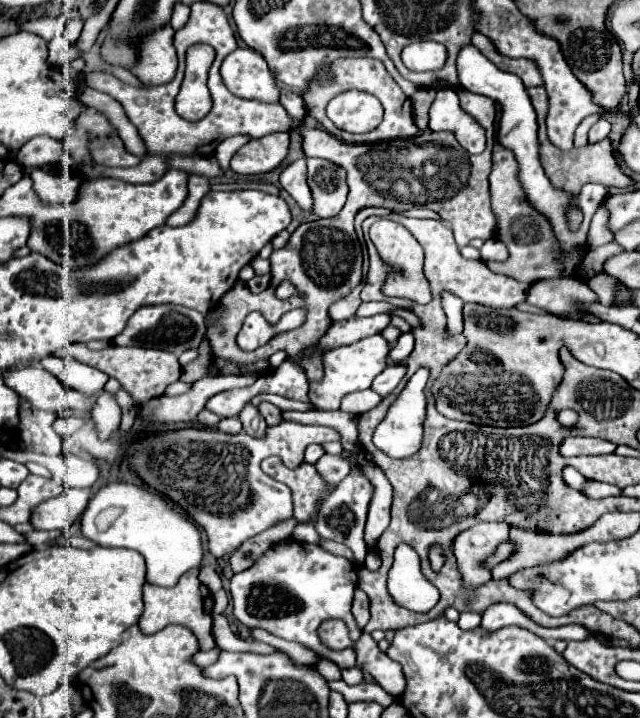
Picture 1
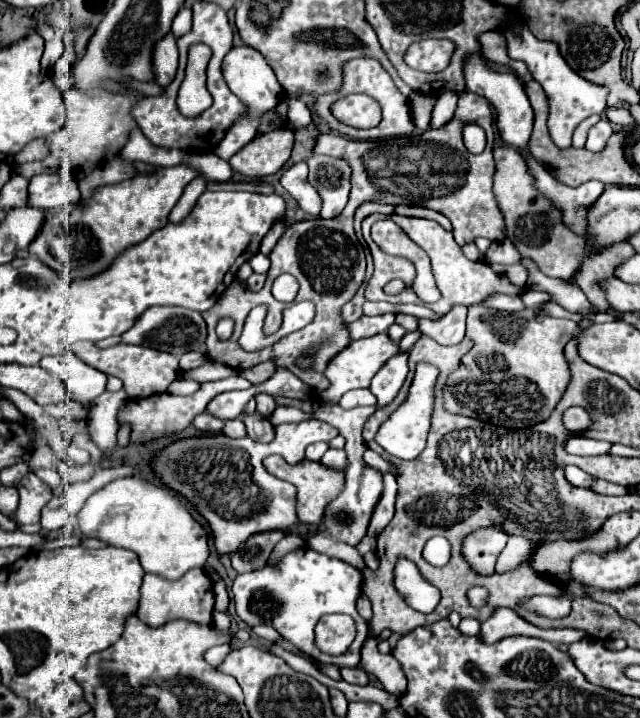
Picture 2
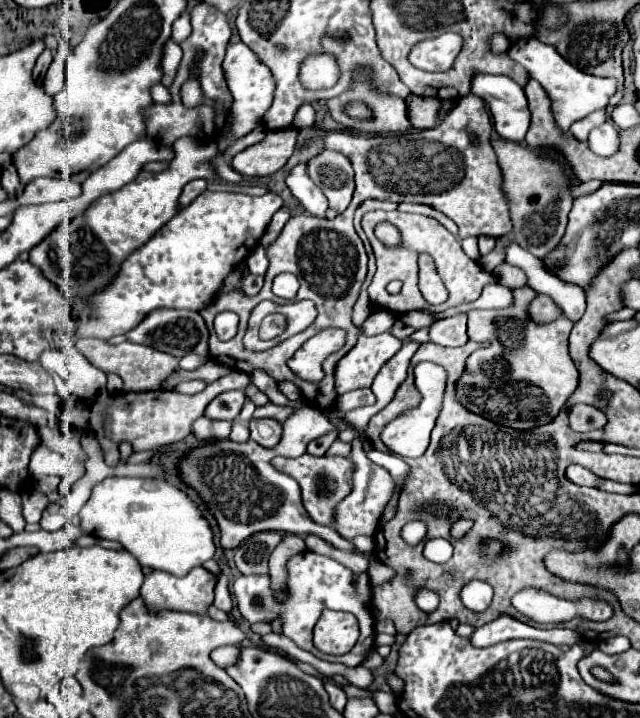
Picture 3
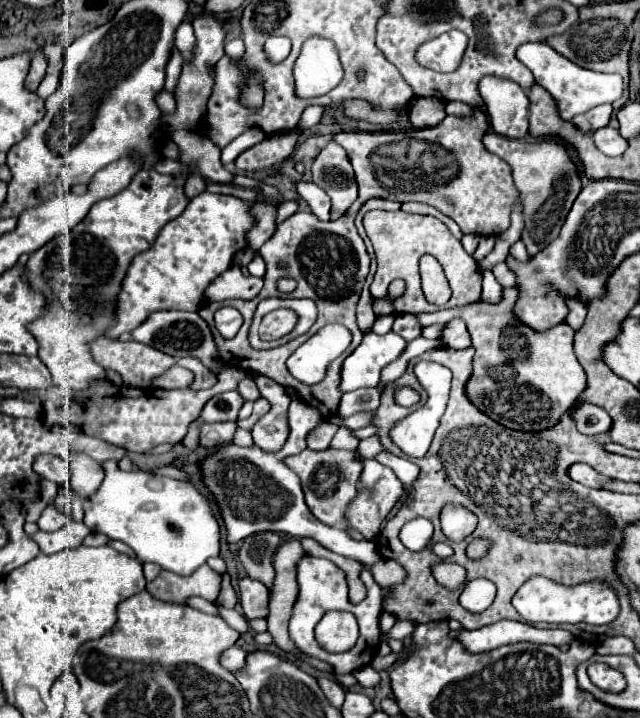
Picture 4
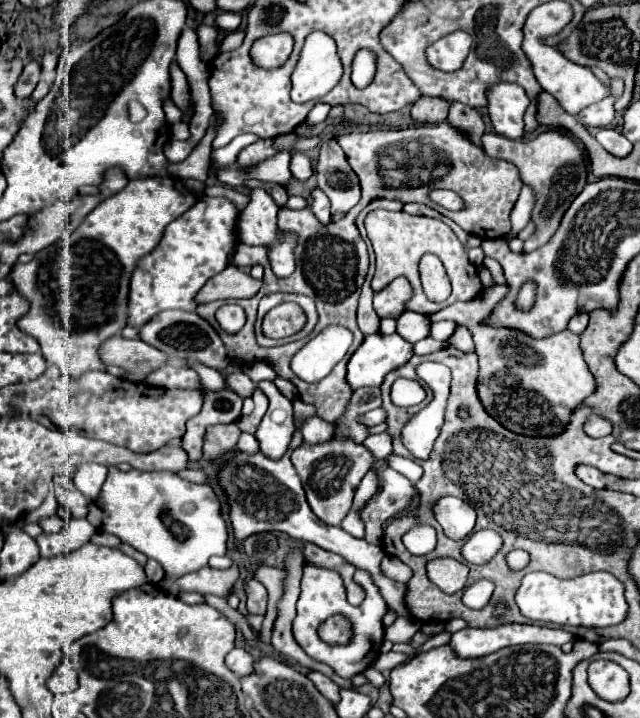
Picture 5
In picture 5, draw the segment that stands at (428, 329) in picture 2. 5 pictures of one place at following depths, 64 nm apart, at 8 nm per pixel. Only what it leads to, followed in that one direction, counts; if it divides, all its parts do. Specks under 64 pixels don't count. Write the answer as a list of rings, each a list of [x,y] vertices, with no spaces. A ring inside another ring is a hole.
[[[458,326],[456,332],[452,334],[452,338],[448,340],[454,348],[462,350],[462,352],[474,352],[474,340],[472,340],[472,334],[468,332],[468,328],[464,326]]]

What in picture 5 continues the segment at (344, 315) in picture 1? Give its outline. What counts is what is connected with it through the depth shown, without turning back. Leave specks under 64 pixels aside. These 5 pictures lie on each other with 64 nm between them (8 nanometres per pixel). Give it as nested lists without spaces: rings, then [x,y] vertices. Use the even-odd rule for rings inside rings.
[[[372,258],[372,266],[370,272],[366,276],[366,282],[362,286],[362,296],[360,296],[360,304],[358,304],[358,326],[360,330],[378,330],[380,328],[380,318],[376,316],[374,308],[372,308],[372,288],[370,288],[370,278],[374,272],[374,258]]]

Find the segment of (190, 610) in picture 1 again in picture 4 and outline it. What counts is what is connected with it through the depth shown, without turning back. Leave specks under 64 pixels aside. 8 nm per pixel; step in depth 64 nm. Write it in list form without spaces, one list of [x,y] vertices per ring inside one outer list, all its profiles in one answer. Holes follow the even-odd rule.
[[[204,564],[190,576],[176,576],[164,570],[154,582],[148,582],[146,588],[158,600],[184,602],[188,596],[202,596],[206,600],[214,600],[220,594],[220,584],[222,576],[208,564]]]

